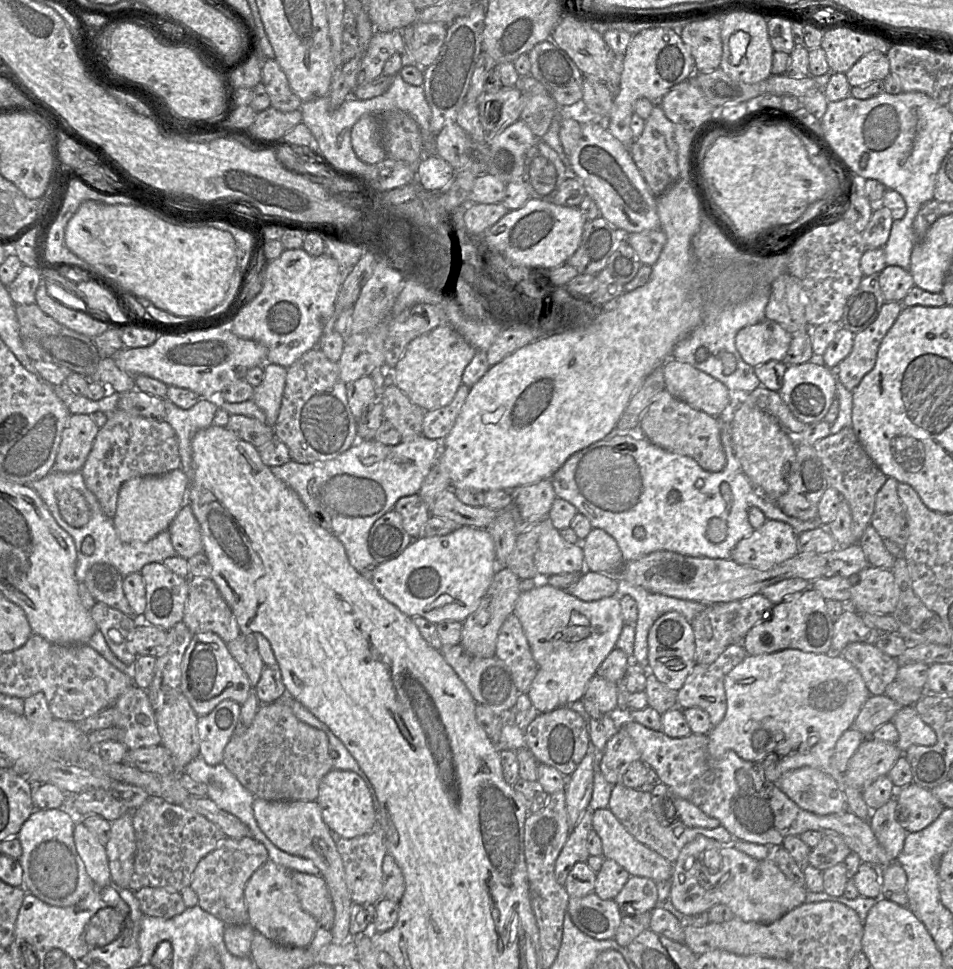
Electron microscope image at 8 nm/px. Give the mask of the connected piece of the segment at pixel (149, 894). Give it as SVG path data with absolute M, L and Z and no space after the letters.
M143 887L134 892L143 915L172 918L181 914L186 906L180 892L162 887Z

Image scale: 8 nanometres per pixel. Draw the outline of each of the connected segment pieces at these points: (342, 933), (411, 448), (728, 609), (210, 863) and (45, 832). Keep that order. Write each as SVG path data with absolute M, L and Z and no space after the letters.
M255 798L252 809L258 827L277 848L291 855L309 859L319 868L327 884L335 911L332 943L342 944L349 940L353 901L347 888L341 856L330 836L330 829L323 821L318 803L316 801L268 801Z
M418 435L410 441L402 441L397 445L385 445L374 439L358 439L346 451L323 463L301 464L290 460L284 465L270 469L298 495L314 522L343 544L349 563L359 572L375 563L368 547L371 527L386 512L393 510L400 498L419 492L430 470L438 463L442 441L424 435Z
M754 594L738 601L706 606L691 621L695 639L696 663L712 664L728 646L742 644L748 631L758 622L765 620L773 607L774 604L762 594Z
M225 837L213 851L199 861L193 871L189 886L197 894L198 905L226 925L248 923L244 888L251 875L268 860L266 848L253 837Z
M66 808L34 810L17 834L22 848L18 860L23 870L23 888L51 906L75 905L94 888L73 839L78 819Z

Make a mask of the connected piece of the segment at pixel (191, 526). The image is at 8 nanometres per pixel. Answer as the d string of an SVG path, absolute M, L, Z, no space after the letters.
M189 505L180 509L167 531L178 556L187 560L203 553L200 526Z

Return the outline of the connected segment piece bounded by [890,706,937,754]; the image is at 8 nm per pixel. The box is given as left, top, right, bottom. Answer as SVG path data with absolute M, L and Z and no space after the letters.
M914 706L902 707L890 722L898 731L895 744L903 754L912 745L932 746L936 743L935 731L923 722Z

